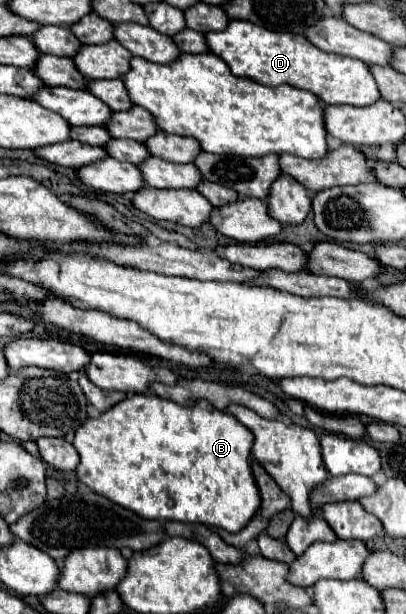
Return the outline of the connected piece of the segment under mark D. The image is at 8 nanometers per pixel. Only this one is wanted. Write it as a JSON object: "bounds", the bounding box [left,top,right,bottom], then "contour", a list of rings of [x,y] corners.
{"bounds":[204,20,380,106],"contour":[[[230,20],[224,30],[208,32],[204,36],[212,54],[220,56],[240,78],[250,78],[264,86],[290,84],[294,88],[310,90],[324,104],[368,106],[380,100],[380,92],[376,88],[372,72],[364,62],[350,56],[322,52],[300,34],[272,32],[252,22]]]}

